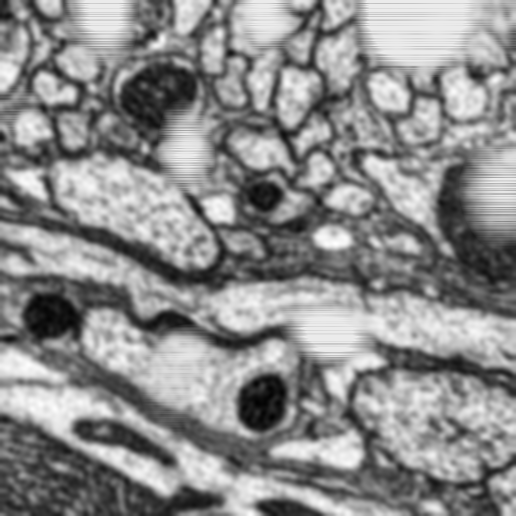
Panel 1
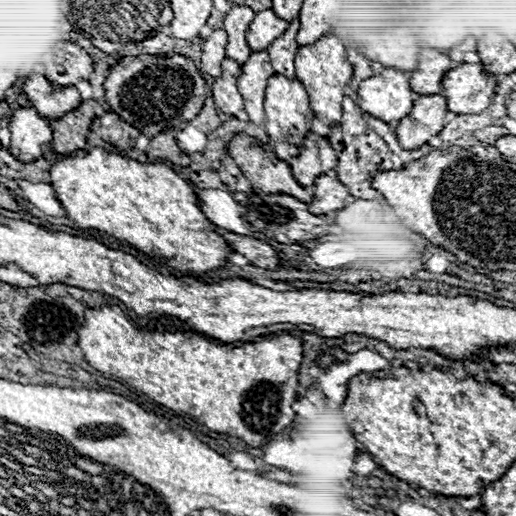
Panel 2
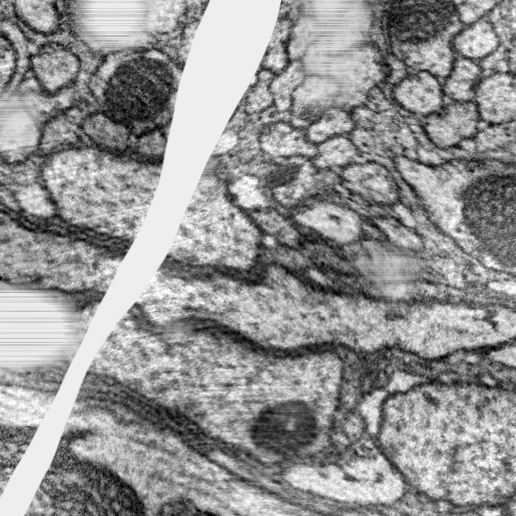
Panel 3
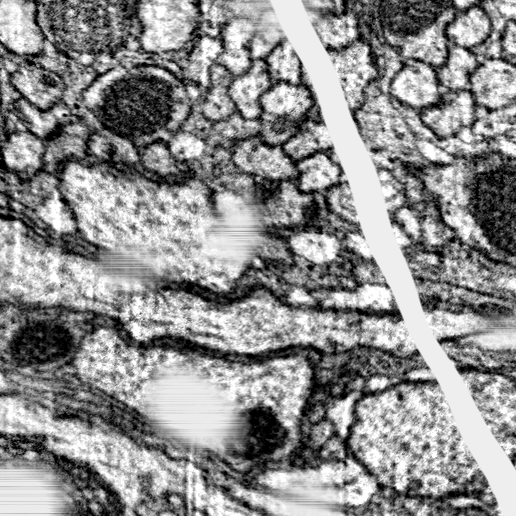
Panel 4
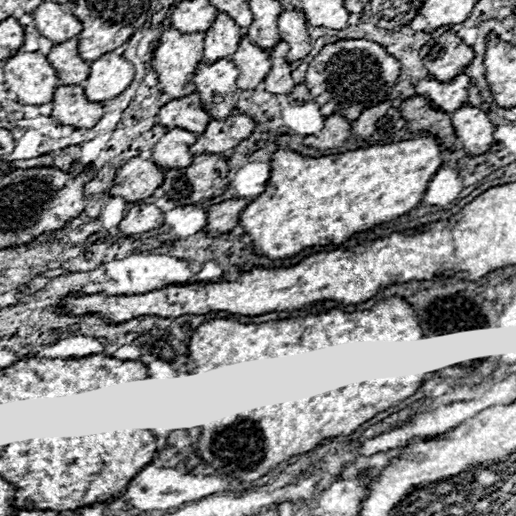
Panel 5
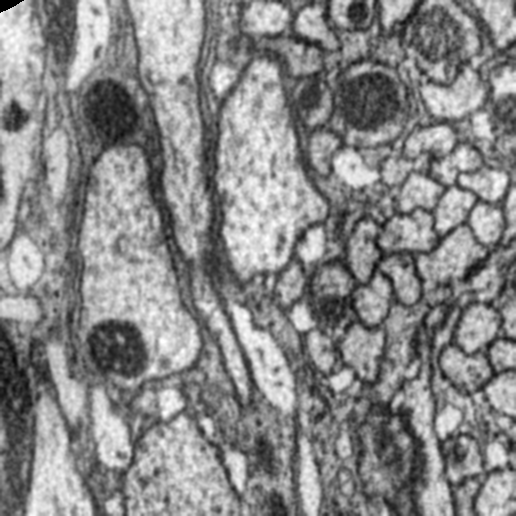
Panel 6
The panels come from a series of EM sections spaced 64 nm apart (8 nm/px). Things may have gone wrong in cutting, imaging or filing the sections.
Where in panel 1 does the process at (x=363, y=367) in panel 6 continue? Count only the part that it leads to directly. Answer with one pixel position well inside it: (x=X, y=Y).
(x=346, y=198)

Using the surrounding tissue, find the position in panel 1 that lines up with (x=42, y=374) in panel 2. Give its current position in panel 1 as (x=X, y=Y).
(x=41, y=367)

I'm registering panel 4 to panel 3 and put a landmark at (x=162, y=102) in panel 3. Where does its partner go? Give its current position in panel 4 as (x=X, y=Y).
(x=165, y=117)

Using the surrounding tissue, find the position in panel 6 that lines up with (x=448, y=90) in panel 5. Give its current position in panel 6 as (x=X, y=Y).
(x=317, y=21)

